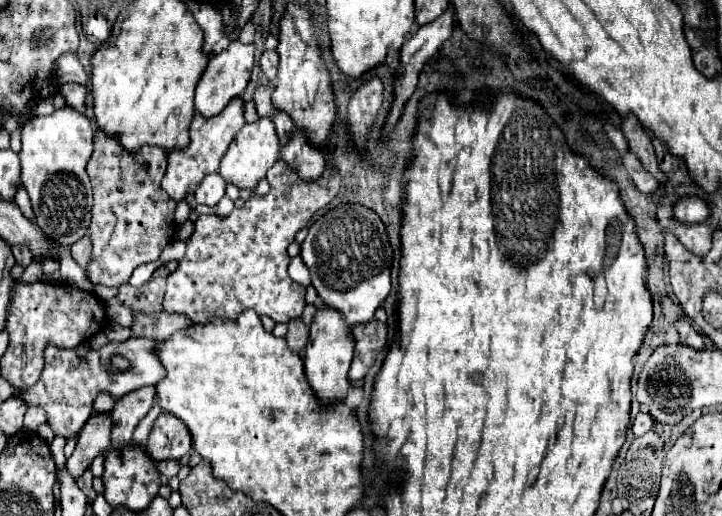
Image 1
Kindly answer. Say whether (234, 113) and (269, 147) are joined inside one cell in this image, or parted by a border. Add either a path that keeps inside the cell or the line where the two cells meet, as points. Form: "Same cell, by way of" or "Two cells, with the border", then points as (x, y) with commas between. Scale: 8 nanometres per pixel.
Two cells, with the border (219, 172), (222, 157), (226, 154), (238, 131), (245, 124)

